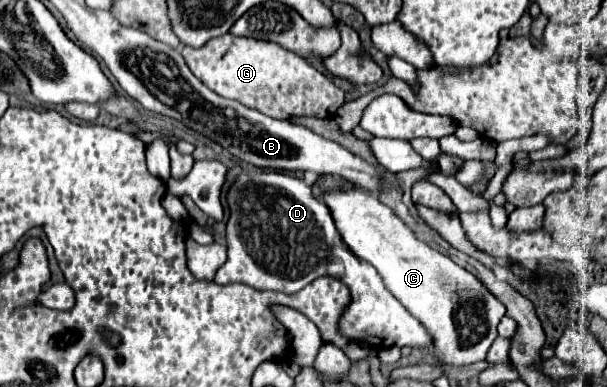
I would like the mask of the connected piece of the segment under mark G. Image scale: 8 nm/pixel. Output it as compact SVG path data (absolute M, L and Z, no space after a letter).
M224 34L220 38L212 38L202 48L184 46L182 56L192 74L218 96L238 100L272 118L328 118L328 110L330 116L334 116L336 110L344 104L344 90L340 90L334 82L330 82L320 70L302 60L298 54L292 54L274 42Z

